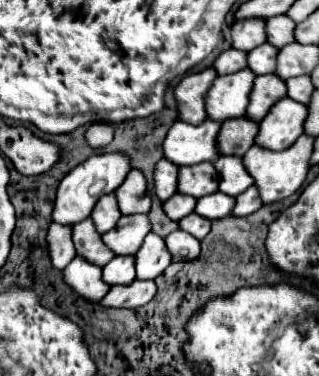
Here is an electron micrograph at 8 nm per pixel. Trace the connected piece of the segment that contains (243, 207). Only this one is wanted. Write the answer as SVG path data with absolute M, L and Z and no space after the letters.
M248 187L248 191L240 193L236 197L236 207L234 207L234 213L236 217L248 217L252 215L256 209L260 209L264 203L260 203L260 195L256 195L256 187Z

